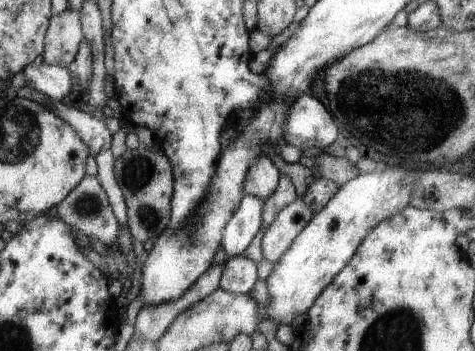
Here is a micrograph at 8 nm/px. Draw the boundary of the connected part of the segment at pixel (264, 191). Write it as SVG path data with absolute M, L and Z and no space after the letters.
M265 154L259 155L257 161L251 165L246 174L245 194L253 195L262 201L267 200L278 188L277 182L281 180L277 168Z

